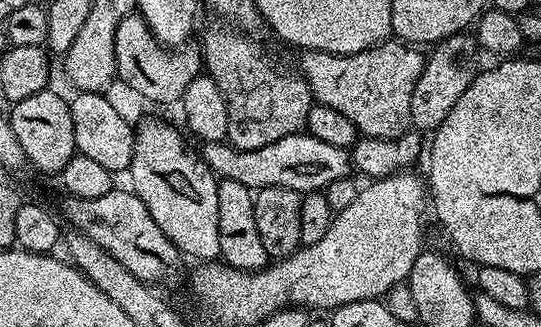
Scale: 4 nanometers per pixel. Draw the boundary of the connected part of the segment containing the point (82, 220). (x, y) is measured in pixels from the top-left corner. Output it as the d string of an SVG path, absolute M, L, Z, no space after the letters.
M114 188L107 196L99 196L96 200L83 200L72 196L66 197L64 221L73 225L78 234L85 234L99 248L111 252L127 272L139 276L139 280L150 284L165 282L177 274L177 269L183 263L183 255L177 246L167 236L163 236L163 228L155 224L151 212L147 212L147 204L139 200L132 189Z

